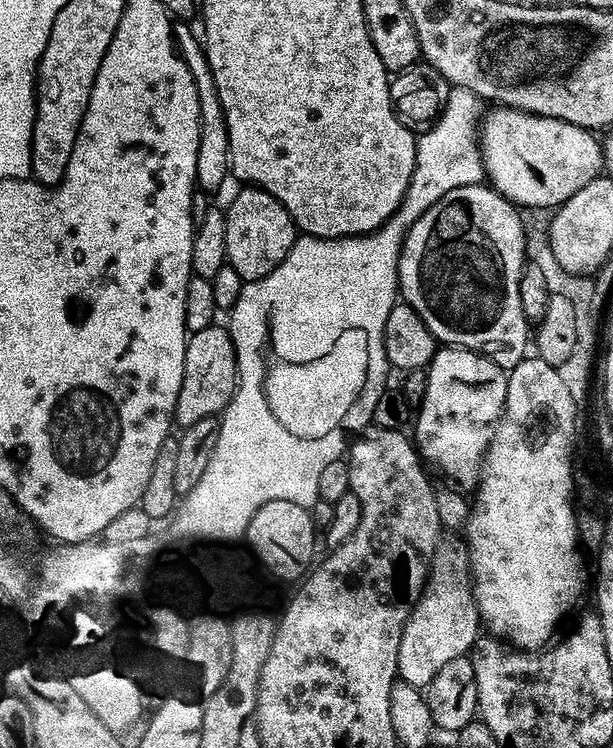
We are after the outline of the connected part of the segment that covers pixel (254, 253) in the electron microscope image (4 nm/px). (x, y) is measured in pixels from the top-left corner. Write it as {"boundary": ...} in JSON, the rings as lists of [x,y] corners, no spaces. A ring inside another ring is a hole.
{"boundary":[[[244,186],[238,198],[230,203],[224,212],[224,221],[227,267],[238,270],[238,274],[246,282],[270,274],[270,270],[274,270],[274,266],[278,266],[282,258],[286,258],[298,235],[297,226],[282,202],[278,202],[278,198],[268,192],[251,186]]]}

